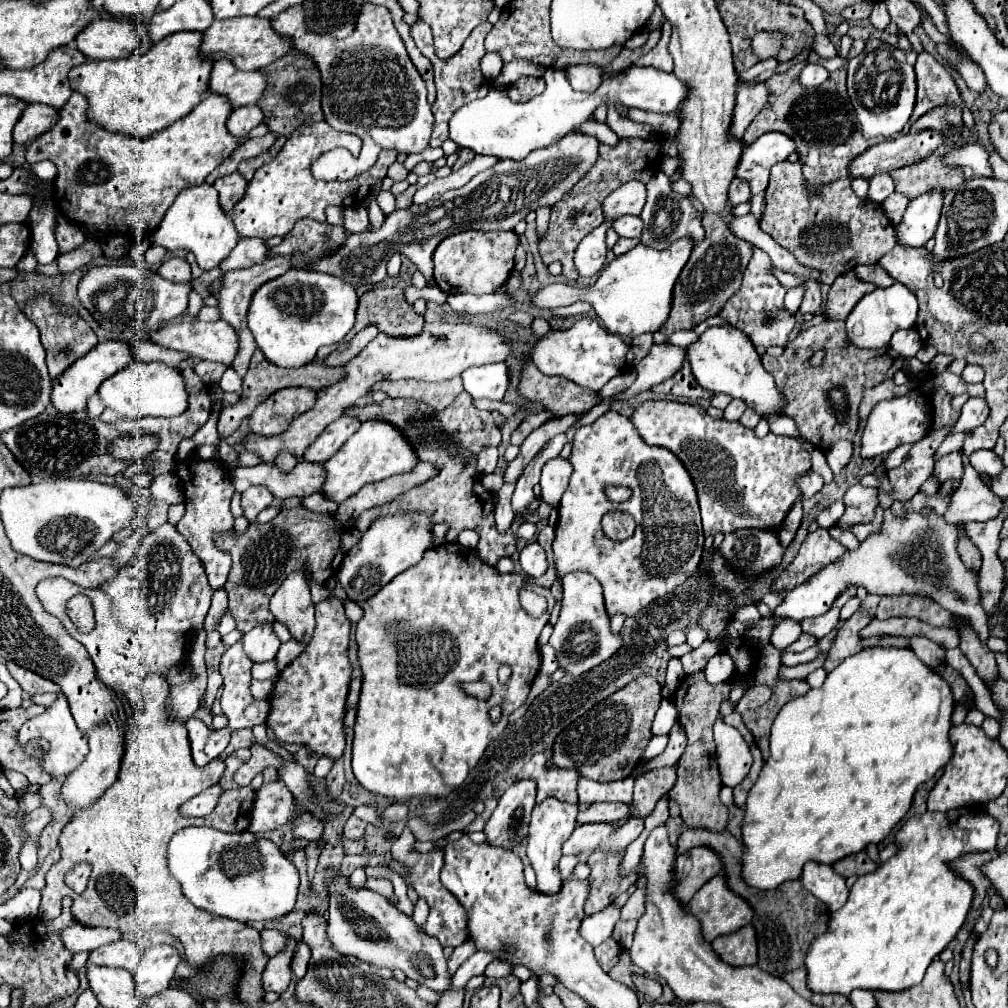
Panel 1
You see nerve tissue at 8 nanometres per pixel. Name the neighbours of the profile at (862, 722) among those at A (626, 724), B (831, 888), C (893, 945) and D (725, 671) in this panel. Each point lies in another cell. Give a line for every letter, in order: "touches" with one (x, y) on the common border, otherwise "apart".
A: apart
B: touches (813, 860)
C: touches (900, 822)
D: apart

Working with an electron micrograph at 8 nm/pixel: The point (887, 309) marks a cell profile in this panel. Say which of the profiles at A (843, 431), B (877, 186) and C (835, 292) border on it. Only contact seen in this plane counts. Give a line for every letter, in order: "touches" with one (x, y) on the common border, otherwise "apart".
A: touches (859, 346)
B: apart
C: touches (857, 302)

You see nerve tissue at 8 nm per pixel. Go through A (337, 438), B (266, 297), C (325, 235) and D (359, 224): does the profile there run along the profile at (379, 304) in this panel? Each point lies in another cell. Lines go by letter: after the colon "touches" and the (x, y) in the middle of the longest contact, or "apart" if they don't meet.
A: apart
B: touches (354, 319)
C: apart
D: apart

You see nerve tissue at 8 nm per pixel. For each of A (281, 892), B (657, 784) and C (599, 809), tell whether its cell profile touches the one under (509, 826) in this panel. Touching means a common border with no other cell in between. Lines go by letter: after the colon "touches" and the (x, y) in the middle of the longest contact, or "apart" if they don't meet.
A: apart
B: apart
C: apart

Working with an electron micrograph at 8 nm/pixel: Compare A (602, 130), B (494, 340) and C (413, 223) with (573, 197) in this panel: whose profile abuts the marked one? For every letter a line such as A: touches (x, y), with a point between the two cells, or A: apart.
A: touches (611, 146)
B: apart
C: touches (577, 183)

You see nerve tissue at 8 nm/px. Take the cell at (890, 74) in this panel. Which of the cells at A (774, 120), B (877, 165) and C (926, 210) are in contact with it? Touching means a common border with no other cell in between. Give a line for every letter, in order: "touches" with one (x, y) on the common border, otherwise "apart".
A: touches (853, 112)
B: touches (888, 138)
C: apart

